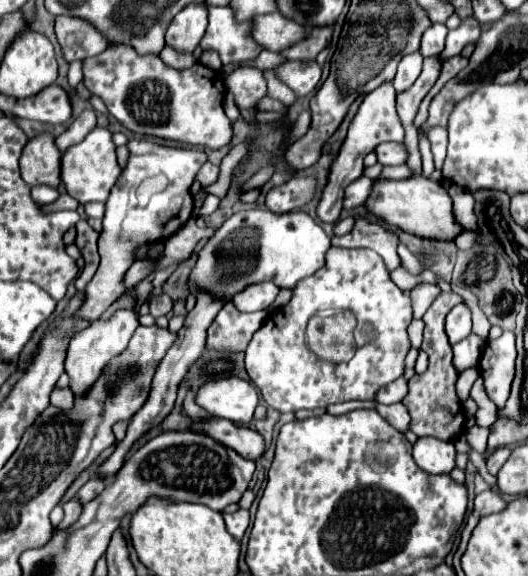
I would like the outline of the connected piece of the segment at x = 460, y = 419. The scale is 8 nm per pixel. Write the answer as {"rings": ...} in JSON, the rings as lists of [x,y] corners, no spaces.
{"rings":[[[441,292],[431,308],[425,312],[423,322],[425,322],[425,332],[423,332],[423,344],[421,348],[429,354],[429,368],[423,374],[415,374],[409,380],[409,392],[407,396],[401,400],[411,416],[411,430],[417,436],[435,436],[441,440],[451,440],[457,438],[463,432],[463,424],[465,424],[465,410],[463,404],[455,392],[455,382],[459,378],[459,372],[453,364],[453,352],[451,352],[451,344],[449,338],[445,334],[445,316],[447,312],[459,304],[463,298],[455,292]]]}

